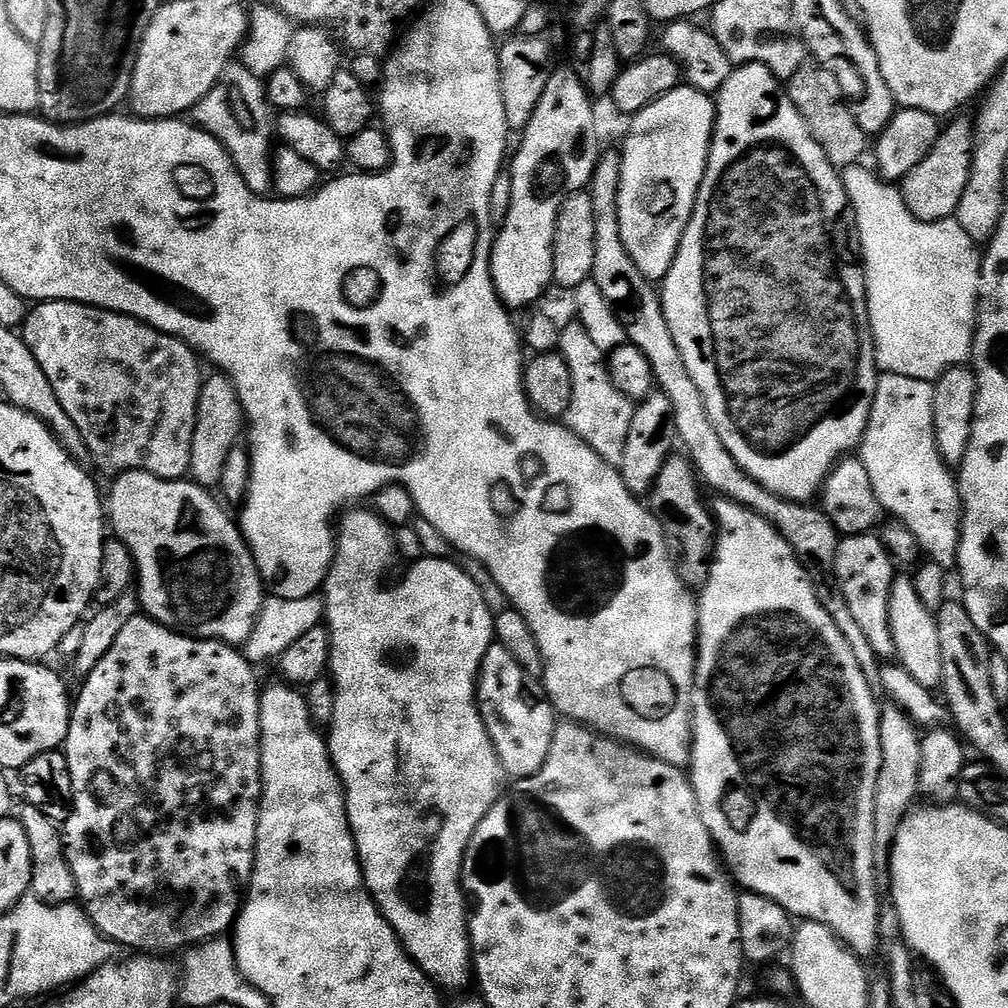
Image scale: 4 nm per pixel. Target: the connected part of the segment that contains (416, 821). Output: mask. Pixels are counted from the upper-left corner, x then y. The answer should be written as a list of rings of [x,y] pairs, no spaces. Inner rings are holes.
[[[345,511],[338,520],[336,557],[332,560],[322,589],[323,619],[326,621],[328,637],[332,643],[330,676],[334,681],[336,693],[334,718],[326,732],[328,753],[332,755],[332,764],[336,768],[336,773],[340,775],[340,781],[344,783],[348,821],[352,827],[352,836],[356,839],[360,869],[364,871],[364,885],[372,893],[372,899],[380,908],[380,913],[390,922],[390,926],[396,931],[396,937],[400,939],[412,961],[445,993],[446,991],[460,992],[474,980],[472,938],[468,935],[470,916],[466,908],[464,912],[466,893],[462,887],[464,851],[468,849],[470,838],[482,822],[482,818],[486,818],[486,814],[500,799],[502,789],[505,787],[504,780],[506,781],[504,767],[500,765],[490,734],[486,730],[483,718],[480,717],[480,705],[476,703],[480,664],[484,661],[489,646],[494,642],[494,612],[493,609],[488,609],[489,601],[482,590],[474,584],[473,578],[460,569],[459,563],[451,564],[451,559],[448,558],[420,558],[420,561],[397,584],[387,588],[384,585],[384,575],[391,570],[392,563],[396,560],[396,544],[392,541],[393,529],[384,519],[376,515],[375,511],[347,512]],[[395,656],[405,656],[412,661],[409,664],[391,664],[388,660],[394,659]]]

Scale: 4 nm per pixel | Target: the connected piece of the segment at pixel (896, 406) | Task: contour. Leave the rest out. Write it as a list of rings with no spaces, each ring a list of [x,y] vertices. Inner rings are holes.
[[[884,372],[876,382],[876,397],[868,425],[864,431],[862,452],[866,457],[866,474],[870,474],[870,486],[874,486],[874,494],[878,494],[881,509],[891,519],[901,520],[918,538],[921,553],[931,563],[945,570],[955,569],[958,564],[960,548],[960,486],[953,469],[943,463],[938,450],[938,442],[934,434],[934,394],[933,381],[906,378],[902,374]]]

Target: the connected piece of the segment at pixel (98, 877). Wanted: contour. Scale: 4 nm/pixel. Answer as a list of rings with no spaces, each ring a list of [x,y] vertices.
[[[137,614],[122,629],[122,634],[118,634],[114,646],[106,650],[106,658],[94,666],[90,675],[83,677],[80,688],[80,697],[75,697],[72,704],[72,717],[68,723],[68,736],[65,738],[62,751],[70,766],[70,778],[72,779],[72,813],[70,818],[62,825],[62,835],[64,838],[64,856],[68,859],[70,870],[74,874],[76,883],[76,894],[84,912],[92,919],[92,925],[113,940],[118,946],[123,946],[128,950],[135,950],[140,954],[168,954],[164,952],[176,952],[187,950],[195,945],[204,943],[205,940],[215,940],[223,937],[224,932],[233,927],[246,895],[246,889],[252,880],[252,867],[256,861],[256,827],[260,817],[260,693],[261,685],[256,685],[256,676],[253,665],[242,655],[233,645],[224,644],[220,640],[198,640],[195,636],[185,636],[182,632],[173,632],[171,628],[165,628],[163,624],[156,623],[155,620],[144,614]]]

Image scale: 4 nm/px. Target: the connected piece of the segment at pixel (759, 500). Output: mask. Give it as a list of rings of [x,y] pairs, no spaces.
[[[612,148],[606,149],[605,152],[603,149],[596,157],[596,169],[586,189],[594,202],[592,280],[598,284],[606,302],[619,317],[621,326],[625,328],[627,343],[638,346],[642,354],[646,354],[652,367],[653,381],[658,385],[659,391],[664,392],[666,398],[670,398],[670,406],[674,406],[676,439],[681,445],[684,443],[683,451],[687,459],[692,461],[697,477],[707,487],[709,484],[716,491],[717,497],[738,502],[738,506],[751,508],[779,530],[782,538],[786,538],[786,542],[794,550],[800,565],[804,567],[804,573],[808,575],[808,581],[812,583],[818,602],[822,602],[826,614],[834,618],[834,626],[842,630],[846,643],[850,645],[858,666],[862,666],[869,684],[879,685],[881,661],[874,654],[874,646],[870,646],[866,634],[862,634],[857,620],[852,617],[850,606],[846,598],[842,598],[842,590],[836,581],[835,572],[832,571],[836,551],[842,539],[840,533],[830,522],[823,508],[808,502],[787,500],[778,494],[770,494],[770,490],[766,490],[761,484],[754,482],[754,478],[746,475],[742,466],[734,462],[734,454],[730,454],[730,450],[722,446],[722,438],[718,438],[718,430],[714,430],[710,422],[702,394],[694,378],[690,378],[686,370],[686,362],[682,362],[682,354],[674,342],[674,334],[670,334],[670,326],[666,322],[664,313],[664,303],[660,301],[657,285],[644,277],[642,270],[638,270],[638,266],[634,266],[634,258],[630,258],[626,250],[626,242],[622,242],[622,230],[618,218],[621,174],[621,153],[617,149],[616,152]]]

